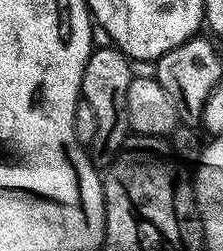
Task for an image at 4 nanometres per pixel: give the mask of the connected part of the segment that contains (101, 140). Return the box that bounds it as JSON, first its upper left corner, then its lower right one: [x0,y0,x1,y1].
[81,47,131,167]

